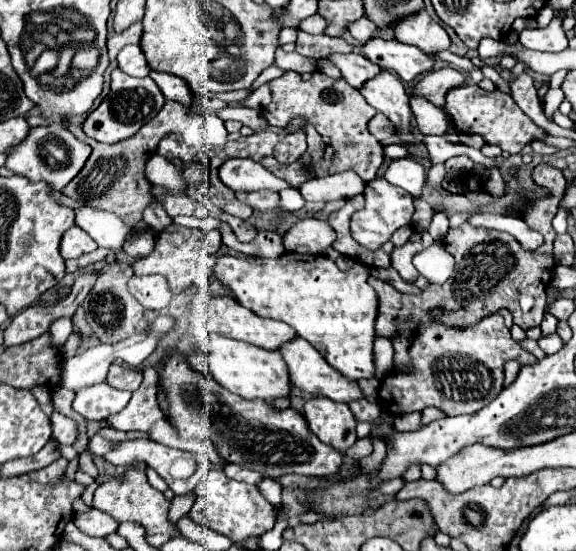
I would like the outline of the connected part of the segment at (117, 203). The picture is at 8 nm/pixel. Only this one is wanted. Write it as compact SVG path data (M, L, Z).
M167 101L163 105L163 109L147 123L143 125L133 137L113 143L113 145L105 145L99 143L91 137L87 137L81 129L81 125L73 123L73 121L65 121L65 129L69 129L79 141L91 145L93 153L89 157L89 161L85 163L85 167L81 169L81 173L63 189L63 193L67 197L73 197L85 205L91 205L95 209L103 209L103 211L111 211L115 215L119 215L123 219L125 225L129 227L137 227L143 215L143 209L153 201L151 197L151 183L145 177L145 163L147 159L155 153L159 141L173 133L179 131L177 127L183 127L183 123L187 121L189 111L177 103L177 101Z

